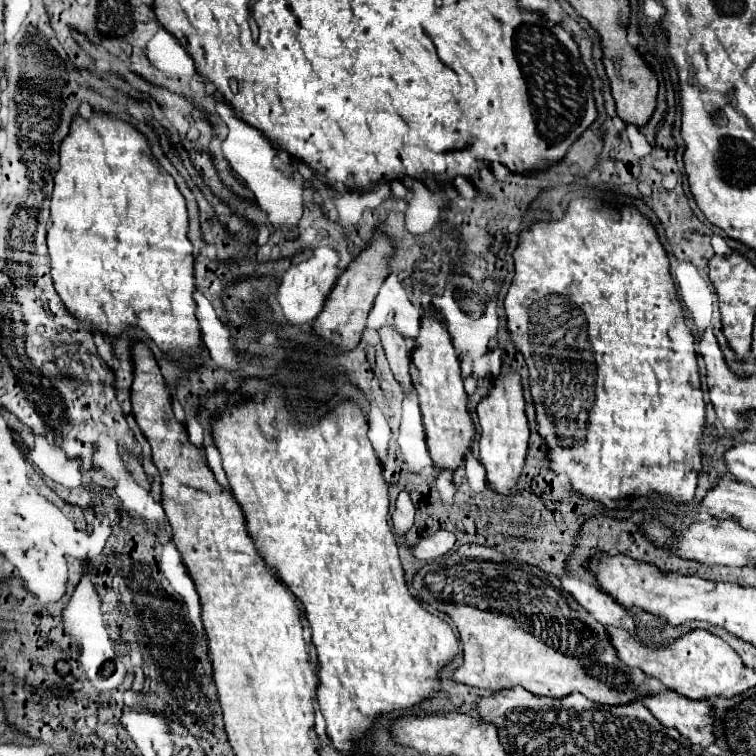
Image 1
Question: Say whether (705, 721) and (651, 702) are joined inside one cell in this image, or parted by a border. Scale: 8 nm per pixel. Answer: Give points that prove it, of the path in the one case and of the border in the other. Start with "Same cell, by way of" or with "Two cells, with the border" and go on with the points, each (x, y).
Same cell, by way of (686, 720)

